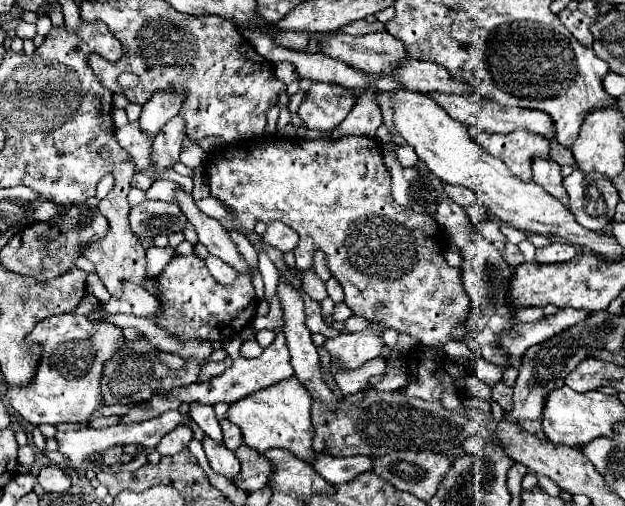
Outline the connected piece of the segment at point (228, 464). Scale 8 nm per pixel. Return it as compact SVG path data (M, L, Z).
M209 438L203 440L203 448L205 448L205 454L211 462L211 468L235 484L237 476L241 474L241 464L235 458L235 454L229 452L225 446L213 444L213 440L209 440Z

